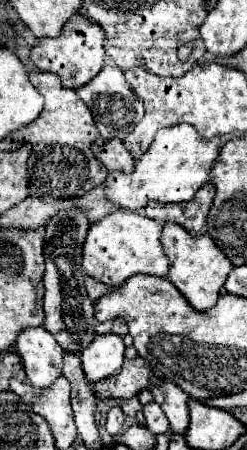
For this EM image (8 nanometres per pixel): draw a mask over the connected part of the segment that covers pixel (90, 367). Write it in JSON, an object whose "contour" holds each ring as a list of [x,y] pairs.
{"contour":[[[105,333],[93,337],[93,341],[81,351],[81,363],[87,379],[91,383],[117,375],[123,363],[125,345],[123,339],[115,333]]]}

